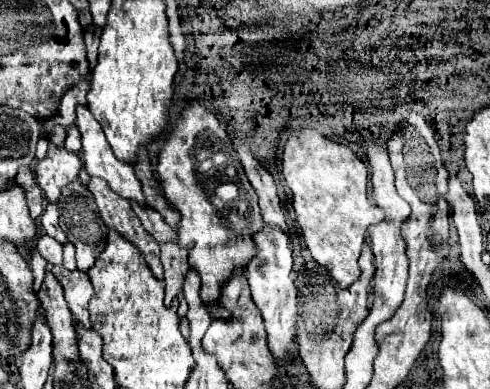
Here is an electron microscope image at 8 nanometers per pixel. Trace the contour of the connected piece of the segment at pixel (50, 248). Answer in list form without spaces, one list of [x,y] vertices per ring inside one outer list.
[[[47,234],[39,236],[37,250],[51,266],[61,266],[63,264],[63,246],[57,244],[57,240],[53,240],[51,236],[47,236]]]

